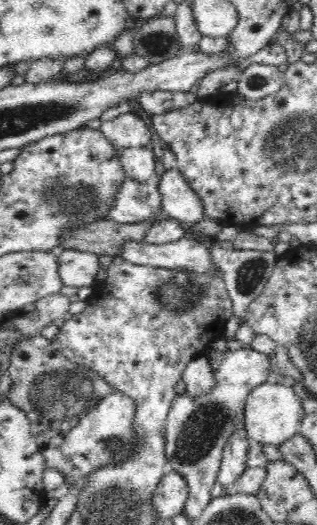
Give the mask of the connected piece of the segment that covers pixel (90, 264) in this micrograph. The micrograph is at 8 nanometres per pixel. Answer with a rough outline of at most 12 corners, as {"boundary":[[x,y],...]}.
{"boundary":[[77,250],[58,255],[67,287],[97,283],[99,256]]}

